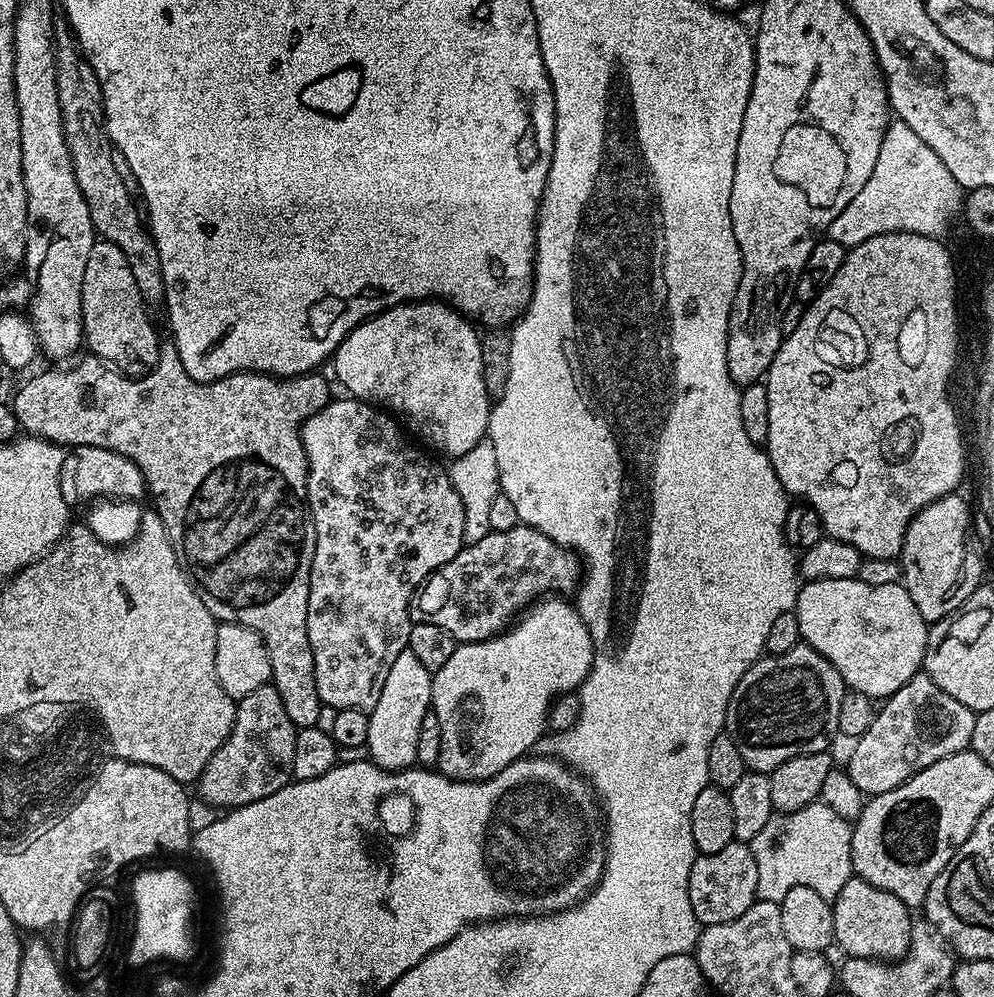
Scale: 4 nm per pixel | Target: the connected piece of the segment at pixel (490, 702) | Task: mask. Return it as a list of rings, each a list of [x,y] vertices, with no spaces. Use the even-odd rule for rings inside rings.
[[[550,598],[537,601],[515,621],[514,626],[501,632],[499,636],[491,636],[489,640],[479,640],[473,644],[457,643],[454,654],[450,654],[446,666],[442,666],[442,670],[434,673],[431,711],[438,714],[438,722],[442,726],[442,746],[440,747],[440,763],[438,765],[440,775],[448,776],[452,780],[485,780],[494,774],[498,774],[498,770],[506,770],[506,766],[510,766],[510,762],[527,757],[539,745],[545,735],[548,709],[552,707],[554,697],[557,694],[575,693],[583,684],[592,668],[590,630],[586,630],[586,622],[582,622],[582,618],[576,612],[575,607],[569,601],[567,604],[564,600],[567,599]]]

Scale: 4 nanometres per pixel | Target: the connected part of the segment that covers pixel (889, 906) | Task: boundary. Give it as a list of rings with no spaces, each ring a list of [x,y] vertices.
[[[852,878],[844,886],[842,892],[838,894],[836,900],[831,901],[832,913],[834,914],[834,934],[835,943],[840,944],[845,957],[857,956],[867,960],[886,960],[895,962],[903,956],[908,949],[910,934],[914,923],[913,913],[894,894],[886,890],[878,890],[878,886],[870,886],[870,882],[859,878]]]

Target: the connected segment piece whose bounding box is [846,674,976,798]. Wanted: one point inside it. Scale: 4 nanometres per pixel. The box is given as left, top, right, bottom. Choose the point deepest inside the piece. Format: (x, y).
(920, 724)

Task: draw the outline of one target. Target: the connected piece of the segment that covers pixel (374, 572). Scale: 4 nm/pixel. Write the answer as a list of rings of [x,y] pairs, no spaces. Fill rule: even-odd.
[[[343,399],[329,400],[326,407],[318,410],[318,414],[314,414],[300,425],[300,441],[308,459],[308,509],[316,531],[314,558],[310,570],[310,598],[306,606],[306,634],[310,638],[310,650],[314,654],[314,678],[321,705],[328,707],[329,704],[329,709],[332,710],[353,708],[370,713],[381,697],[382,686],[385,685],[390,666],[397,661],[398,654],[407,649],[413,625],[412,619],[408,617],[408,603],[416,595],[420,585],[428,579],[428,575],[450,562],[450,558],[457,556],[464,547],[463,527],[466,514],[463,513],[462,498],[452,485],[445,465],[435,464],[427,451],[419,452],[414,445],[407,444],[400,437],[400,428],[395,424],[397,421],[387,411],[363,400]]]

